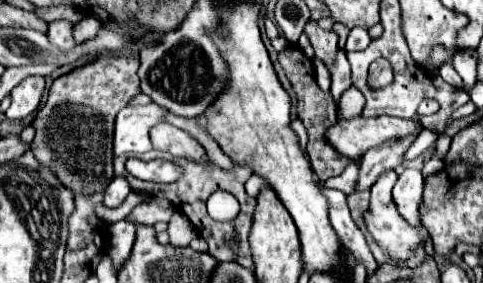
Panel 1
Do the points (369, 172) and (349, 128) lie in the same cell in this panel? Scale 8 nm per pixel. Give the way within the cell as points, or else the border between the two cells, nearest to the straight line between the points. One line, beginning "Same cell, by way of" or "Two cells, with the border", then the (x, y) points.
Two cells, with the border (361, 158), (366, 154), (366, 151), (369, 151), (372, 147), (383, 145), (385, 142), (388, 142), (389, 140), (403, 139), (403, 136), (417, 134)

